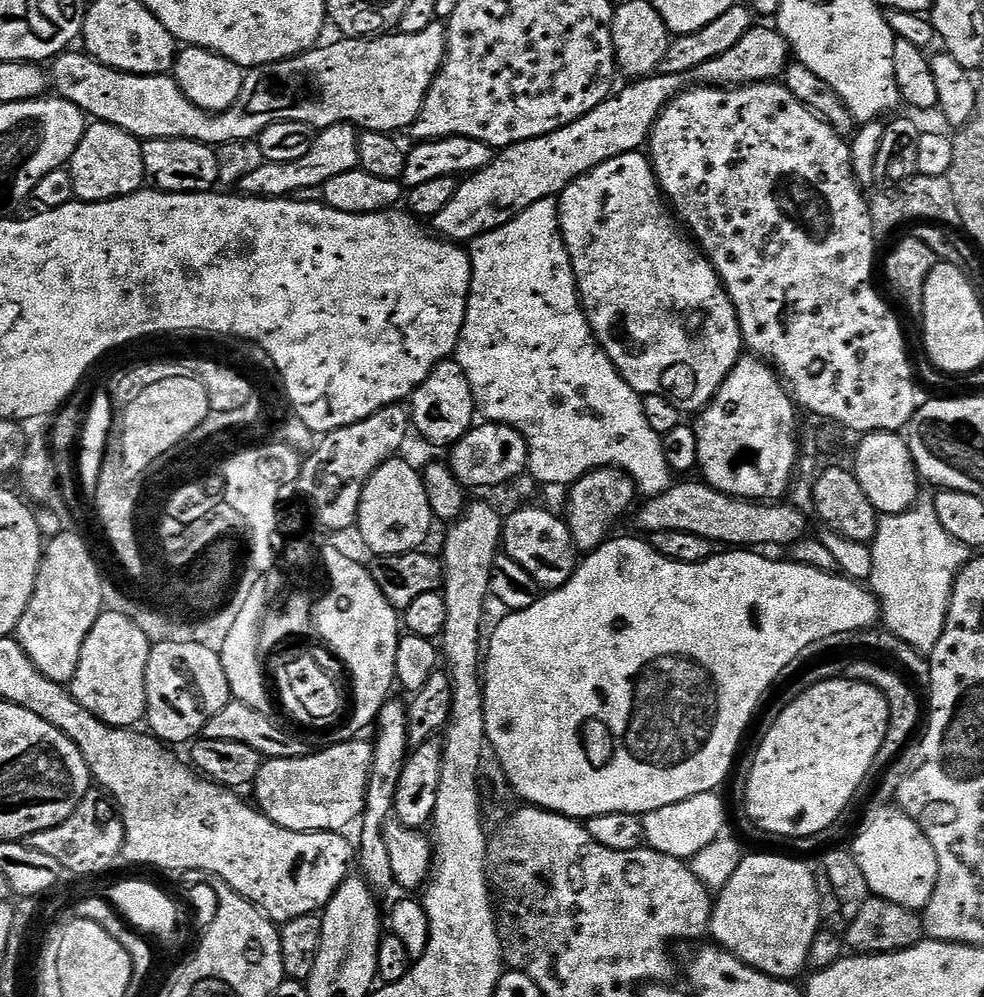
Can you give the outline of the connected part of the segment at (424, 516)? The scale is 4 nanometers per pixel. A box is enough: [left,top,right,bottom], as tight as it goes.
[358,459,434,556]

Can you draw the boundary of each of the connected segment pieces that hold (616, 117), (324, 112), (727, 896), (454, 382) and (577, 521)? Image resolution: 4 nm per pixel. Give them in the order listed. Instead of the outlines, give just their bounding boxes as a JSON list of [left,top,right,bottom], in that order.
[[431,26,789,242],[50,22,448,146],[710,855,822,981],[410,358,478,444],[566,468,638,553]]

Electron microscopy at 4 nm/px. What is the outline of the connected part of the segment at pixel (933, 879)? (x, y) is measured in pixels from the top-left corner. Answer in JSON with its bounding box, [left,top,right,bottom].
[850,806,938,913]

